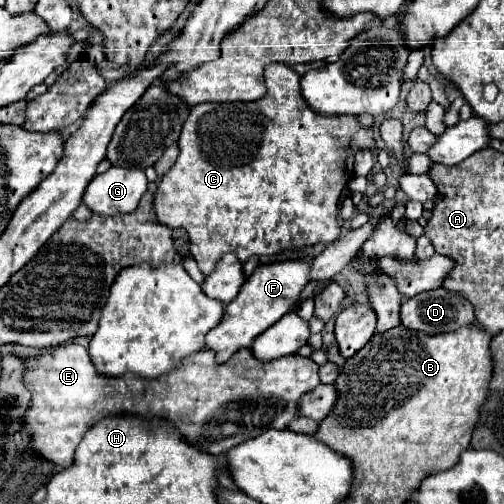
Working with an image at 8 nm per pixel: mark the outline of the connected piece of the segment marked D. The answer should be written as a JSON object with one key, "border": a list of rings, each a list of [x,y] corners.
{"border":[[[439,287],[405,299],[401,305],[401,323],[407,329],[435,335],[475,323],[475,313],[463,295]]]}

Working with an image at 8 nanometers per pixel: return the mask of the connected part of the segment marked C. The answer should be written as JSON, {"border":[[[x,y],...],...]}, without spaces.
{"border":[[[271,63],[265,69],[265,83],[267,83],[267,95],[259,101],[245,101],[245,103],[201,103],[191,109],[189,119],[183,125],[181,137],[179,137],[179,157],[175,165],[167,171],[167,175],[161,179],[159,189],[155,193],[153,209],[159,225],[165,227],[183,227],[189,233],[191,241],[191,255],[197,261],[203,275],[211,275],[217,261],[225,253],[235,253],[243,263],[253,255],[273,255],[281,249],[301,249],[305,245],[313,245],[317,241],[333,243],[339,237],[339,199],[347,187],[347,183],[355,177],[355,155],[363,149],[373,149],[373,127],[365,127],[357,117],[353,115],[319,115],[317,111],[311,111],[307,107],[307,101],[301,97],[301,77],[285,63]]]}

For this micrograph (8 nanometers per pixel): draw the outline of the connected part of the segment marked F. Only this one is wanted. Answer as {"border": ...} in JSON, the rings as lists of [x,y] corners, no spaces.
{"border":[[[293,259],[293,261],[279,261],[279,263],[267,263],[259,265],[251,277],[247,277],[247,283],[239,291],[239,295],[225,307],[225,315],[221,323],[211,329],[205,337],[207,349],[213,349],[217,353],[217,361],[225,363],[237,349],[251,347],[253,341],[269,329],[273,323],[277,323],[285,313],[289,313],[305,285],[311,281],[311,259]]]}

